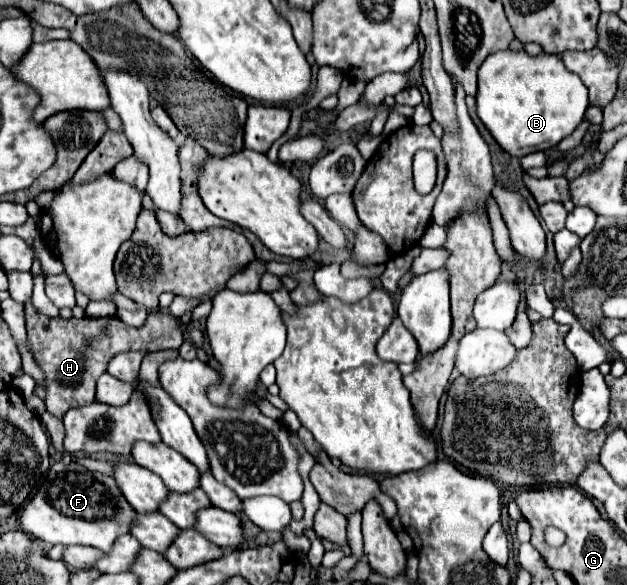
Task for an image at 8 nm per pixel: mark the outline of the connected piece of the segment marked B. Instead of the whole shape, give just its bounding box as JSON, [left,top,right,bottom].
[476,50,588,158]

